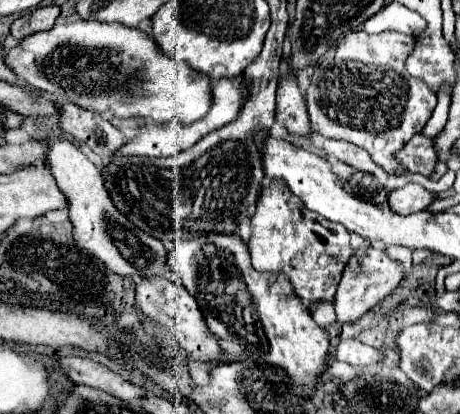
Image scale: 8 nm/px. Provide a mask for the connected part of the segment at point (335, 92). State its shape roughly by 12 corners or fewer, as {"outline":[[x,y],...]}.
{"outline":[[346,33],[306,95],[316,133],[394,153],[436,107],[414,37]]}

